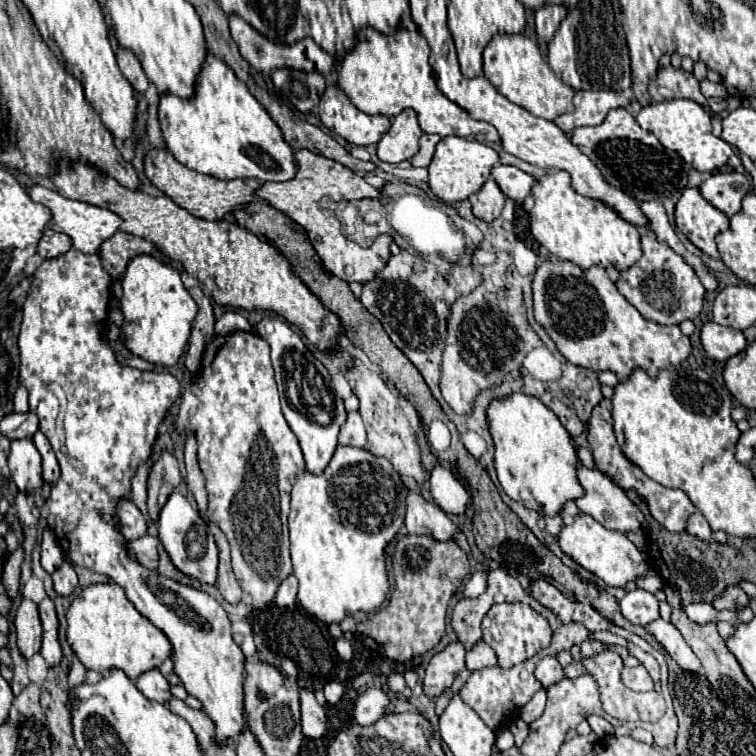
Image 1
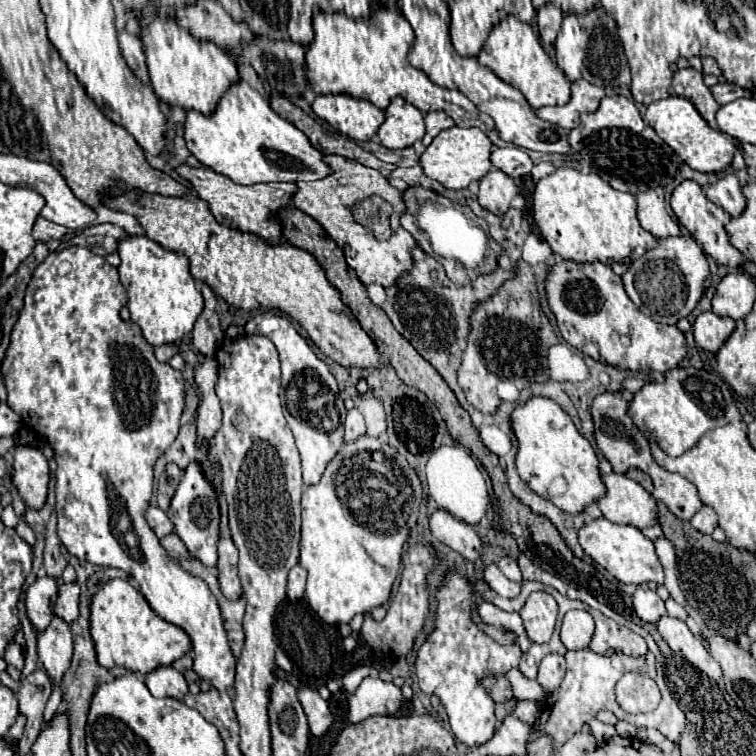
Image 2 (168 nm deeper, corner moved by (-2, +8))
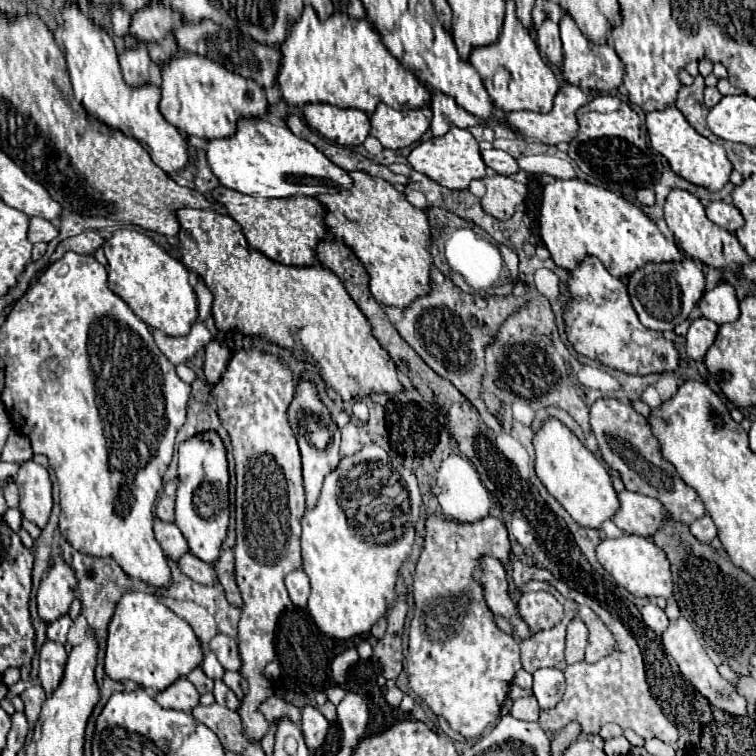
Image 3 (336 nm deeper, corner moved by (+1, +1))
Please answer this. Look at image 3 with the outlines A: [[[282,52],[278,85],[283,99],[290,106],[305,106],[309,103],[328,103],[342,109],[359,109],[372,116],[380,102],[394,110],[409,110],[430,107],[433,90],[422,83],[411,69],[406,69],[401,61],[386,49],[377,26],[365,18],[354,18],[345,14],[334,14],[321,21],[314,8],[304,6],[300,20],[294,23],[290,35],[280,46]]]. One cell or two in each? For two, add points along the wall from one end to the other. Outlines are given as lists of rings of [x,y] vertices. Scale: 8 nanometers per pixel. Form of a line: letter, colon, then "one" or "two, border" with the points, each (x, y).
A: one

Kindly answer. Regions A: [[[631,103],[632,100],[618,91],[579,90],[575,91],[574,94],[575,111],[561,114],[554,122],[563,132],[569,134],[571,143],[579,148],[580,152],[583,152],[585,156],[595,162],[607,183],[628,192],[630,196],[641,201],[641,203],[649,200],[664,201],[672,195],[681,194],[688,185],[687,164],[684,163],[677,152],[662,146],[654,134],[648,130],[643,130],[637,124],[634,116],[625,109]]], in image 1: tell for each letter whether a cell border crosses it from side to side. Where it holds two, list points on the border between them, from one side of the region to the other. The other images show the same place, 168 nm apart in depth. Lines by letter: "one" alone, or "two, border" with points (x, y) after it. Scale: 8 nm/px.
A: two, border (624, 108), (622, 106), (612, 108), (600, 123), (576, 127), (570, 134)

